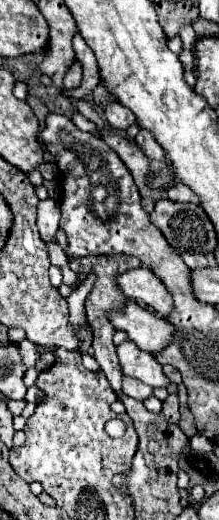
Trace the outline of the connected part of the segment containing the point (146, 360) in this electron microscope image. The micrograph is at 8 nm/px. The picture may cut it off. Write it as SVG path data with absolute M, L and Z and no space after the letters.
M125 341L117 345L117 355L121 359L125 377L139 379L151 387L169 387L171 381L163 373L163 367L153 353L141 351L137 345L133 345L133 341Z

